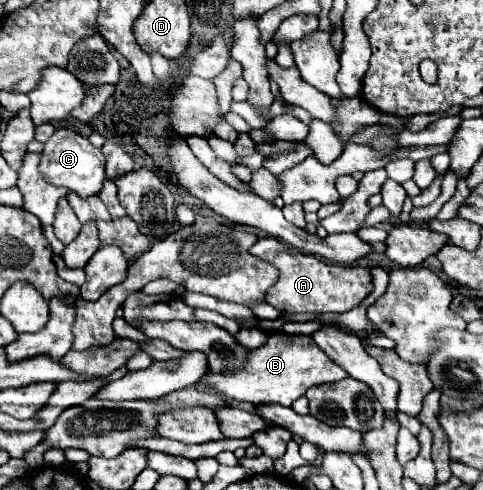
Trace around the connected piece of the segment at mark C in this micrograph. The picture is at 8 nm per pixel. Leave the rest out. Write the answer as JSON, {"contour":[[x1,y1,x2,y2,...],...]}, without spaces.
{"contour":[[60,128,44,144,38,170,42,172,42,178,46,182,56,184,56,186,64,186,64,188,76,192,78,196,88,198,88,196,94,196,102,190,102,182,106,178,104,176,104,164,106,164,104,154,98,148,94,148,88,142,88,138,76,134,68,128]]}

